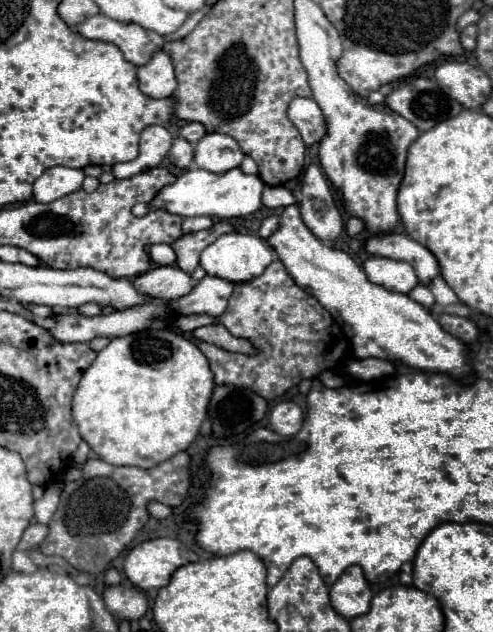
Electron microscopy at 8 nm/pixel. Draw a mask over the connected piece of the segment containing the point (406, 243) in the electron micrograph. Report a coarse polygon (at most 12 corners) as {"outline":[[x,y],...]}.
{"outline":[[407,234],[373,236],[367,252],[405,260],[425,286],[441,274],[437,258]]}

